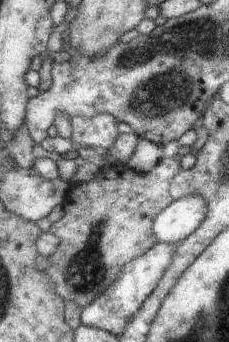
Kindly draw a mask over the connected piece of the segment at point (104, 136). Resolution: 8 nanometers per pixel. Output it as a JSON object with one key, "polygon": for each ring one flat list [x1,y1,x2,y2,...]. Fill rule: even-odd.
{"polygon":[[103,111,93,117,75,116,70,119,72,125,71,141,78,147,101,147,109,149,117,139,117,119]]}

